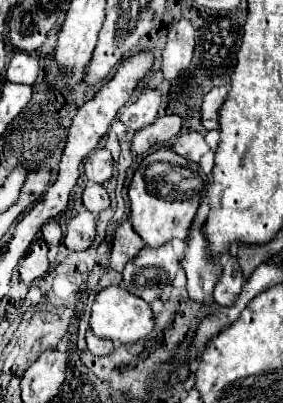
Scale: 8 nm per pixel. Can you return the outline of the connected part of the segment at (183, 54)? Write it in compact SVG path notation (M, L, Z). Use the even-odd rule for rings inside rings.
M181 19L169 29L167 45L163 51L163 75L175 79L183 69L189 67L195 49L195 29L187 19Z

